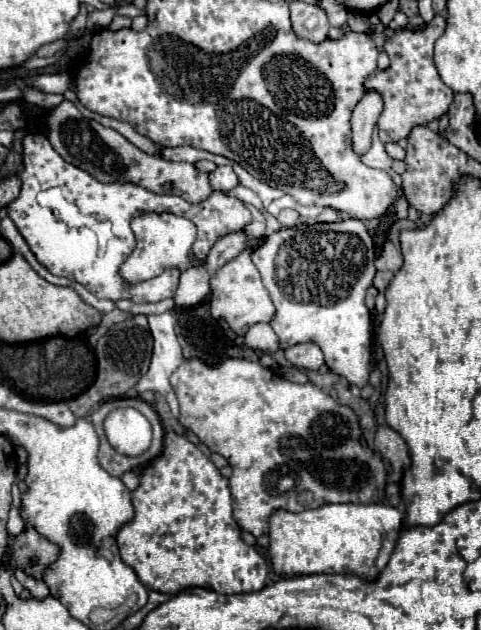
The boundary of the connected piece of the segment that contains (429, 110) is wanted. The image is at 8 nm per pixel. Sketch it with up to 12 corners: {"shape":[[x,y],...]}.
{"shape":[[442,16],[386,40],[390,68],[364,82],[384,98],[382,142],[446,114],[434,44]]}

